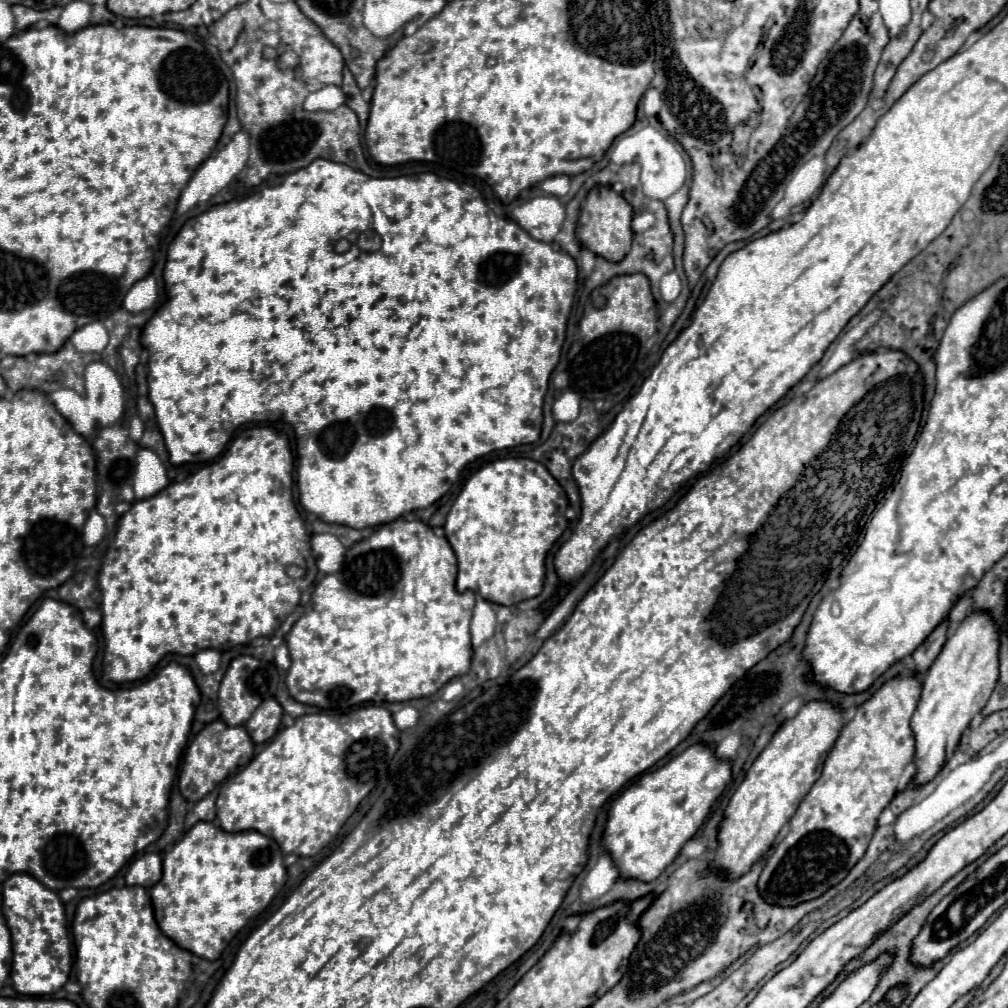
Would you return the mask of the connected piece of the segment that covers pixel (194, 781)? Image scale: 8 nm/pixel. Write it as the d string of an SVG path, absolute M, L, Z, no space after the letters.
M222 720L210 722L194 736L190 746L186 748L180 778L178 778L180 794L192 804L202 800L210 790L214 790L214 786L226 780L232 772L246 766L252 760L252 756L254 756L254 744L244 726L232 728L232 726L226 726Z

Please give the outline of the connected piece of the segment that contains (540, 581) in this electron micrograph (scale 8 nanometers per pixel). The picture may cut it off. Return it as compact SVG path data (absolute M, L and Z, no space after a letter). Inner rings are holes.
M506 458L485 464L464 484L444 524L446 538L458 558L456 590L472 590L484 600L502 606L512 606L538 596L542 592L546 576L546 554L568 526L568 520L564 516L566 508L566 492L554 480L548 468L544 468L544 464L530 458Z

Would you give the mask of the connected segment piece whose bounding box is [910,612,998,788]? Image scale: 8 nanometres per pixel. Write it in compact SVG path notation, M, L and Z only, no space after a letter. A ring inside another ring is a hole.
M984 612L968 614L954 632L954 636L946 640L942 652L922 678L922 696L910 720L910 728L916 740L916 774L910 780L912 788L920 788L942 770L948 758L956 752L962 732L968 728L972 718L986 706L996 682L998 626Z

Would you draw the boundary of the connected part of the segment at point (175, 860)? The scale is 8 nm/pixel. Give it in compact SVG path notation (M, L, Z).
M198 822L164 854L162 878L150 898L158 928L176 946L218 960L234 934L272 902L284 882L284 856L272 838L256 830L224 832L212 822Z

